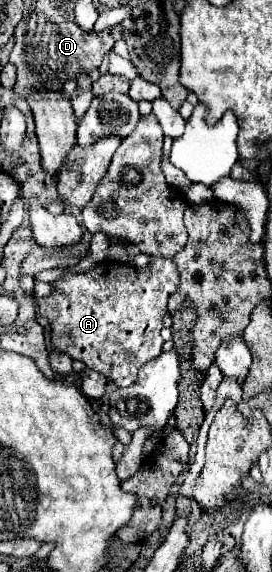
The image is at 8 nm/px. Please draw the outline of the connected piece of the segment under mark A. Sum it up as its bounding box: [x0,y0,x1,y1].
[37,255,179,387]

